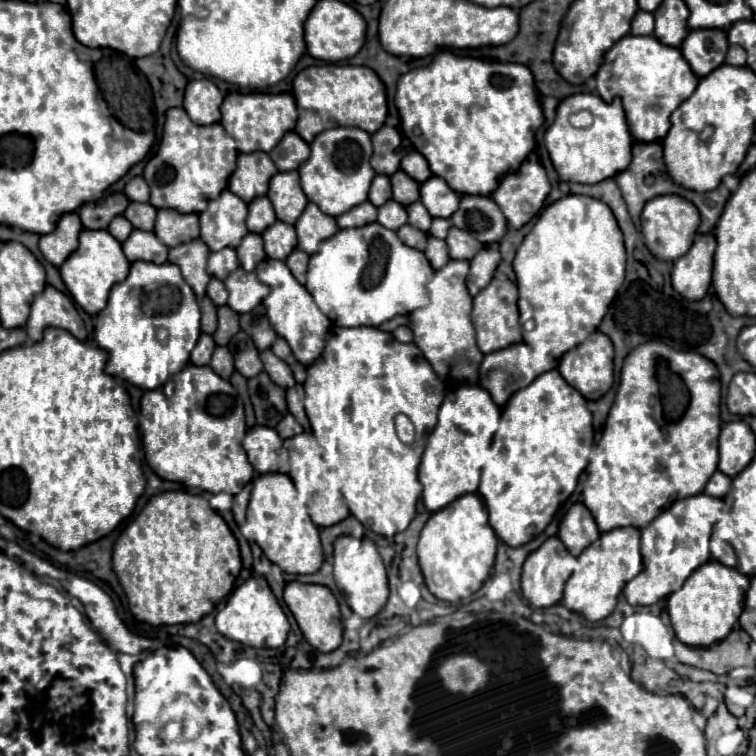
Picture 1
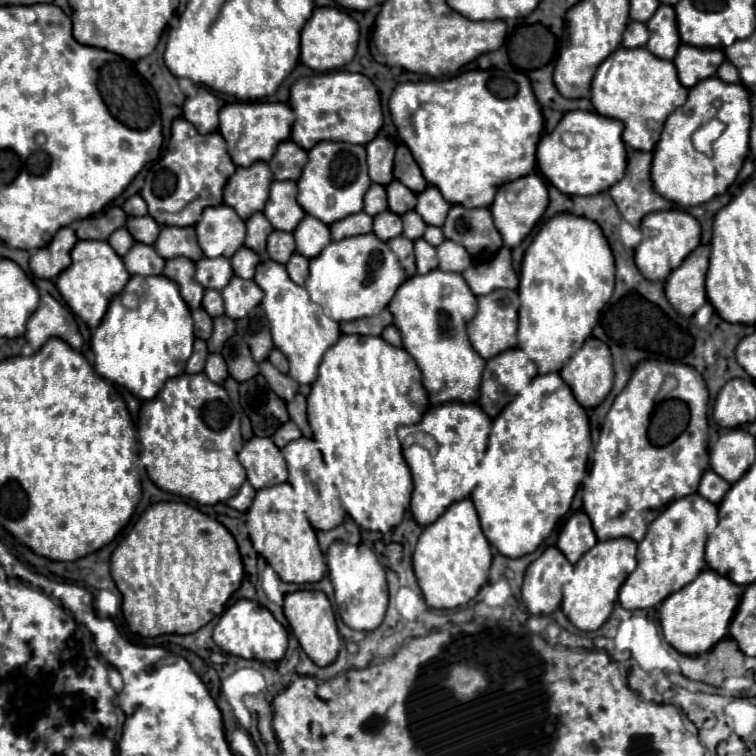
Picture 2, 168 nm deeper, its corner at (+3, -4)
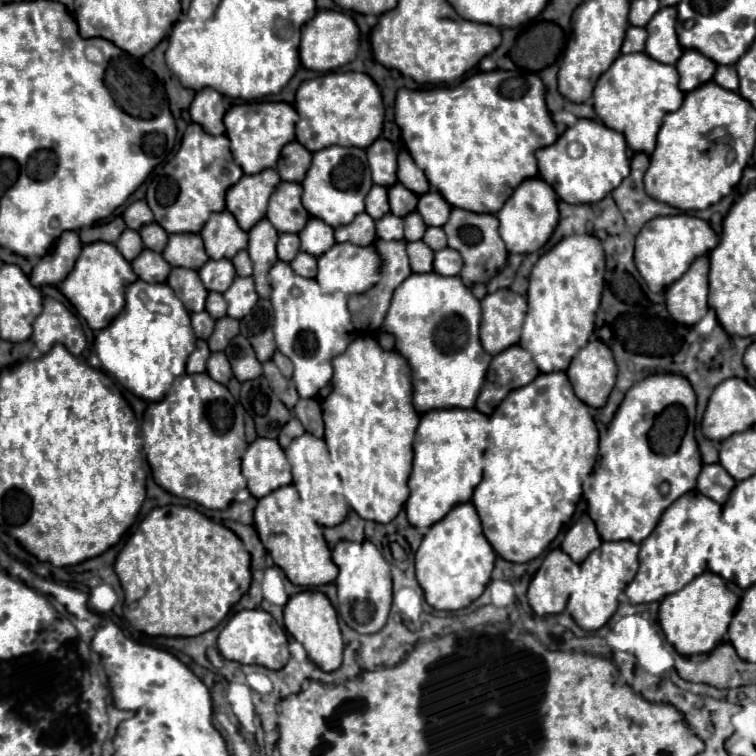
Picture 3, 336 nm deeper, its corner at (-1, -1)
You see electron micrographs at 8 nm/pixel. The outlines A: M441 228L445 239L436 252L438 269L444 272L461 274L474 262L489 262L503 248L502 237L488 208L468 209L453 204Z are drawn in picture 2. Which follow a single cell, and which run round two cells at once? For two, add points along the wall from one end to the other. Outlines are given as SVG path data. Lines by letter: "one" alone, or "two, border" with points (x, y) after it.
A: two, border (445, 239), (447, 238), (460, 244), (474, 261)

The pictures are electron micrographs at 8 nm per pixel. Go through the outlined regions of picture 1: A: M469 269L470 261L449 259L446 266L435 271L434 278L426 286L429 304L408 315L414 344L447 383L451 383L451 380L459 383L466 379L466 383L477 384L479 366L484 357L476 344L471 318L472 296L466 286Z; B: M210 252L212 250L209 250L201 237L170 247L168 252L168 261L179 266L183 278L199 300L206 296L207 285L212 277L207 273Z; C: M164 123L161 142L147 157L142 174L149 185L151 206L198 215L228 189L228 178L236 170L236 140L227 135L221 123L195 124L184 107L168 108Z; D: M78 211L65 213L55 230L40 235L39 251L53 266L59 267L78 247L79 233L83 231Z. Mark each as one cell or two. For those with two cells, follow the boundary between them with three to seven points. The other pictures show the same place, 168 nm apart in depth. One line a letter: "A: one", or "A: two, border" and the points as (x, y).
A: one
B: one
C: one
D: one

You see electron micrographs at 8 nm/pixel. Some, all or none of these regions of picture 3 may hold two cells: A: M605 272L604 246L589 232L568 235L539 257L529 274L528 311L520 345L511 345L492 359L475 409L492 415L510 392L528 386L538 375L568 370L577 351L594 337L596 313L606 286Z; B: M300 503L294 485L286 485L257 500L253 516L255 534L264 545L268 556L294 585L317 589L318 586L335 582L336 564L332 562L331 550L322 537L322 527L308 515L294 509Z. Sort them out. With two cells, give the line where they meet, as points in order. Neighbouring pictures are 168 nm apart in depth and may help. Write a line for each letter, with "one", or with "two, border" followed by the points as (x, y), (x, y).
A: two, border (519, 346), (532, 357), (535, 365), (542, 372)
B: one

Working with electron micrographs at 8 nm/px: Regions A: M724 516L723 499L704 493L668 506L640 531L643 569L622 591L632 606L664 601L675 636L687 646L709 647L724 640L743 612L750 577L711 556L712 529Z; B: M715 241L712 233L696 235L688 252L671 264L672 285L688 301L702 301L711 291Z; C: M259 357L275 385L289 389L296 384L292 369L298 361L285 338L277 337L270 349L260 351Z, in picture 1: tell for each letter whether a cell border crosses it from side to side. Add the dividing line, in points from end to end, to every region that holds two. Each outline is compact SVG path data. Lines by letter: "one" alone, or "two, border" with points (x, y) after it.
A: two, border (714, 560), (709, 559), (699, 565), (664, 601)
B: one
C: two, border (270, 350), (281, 358), (292, 368)

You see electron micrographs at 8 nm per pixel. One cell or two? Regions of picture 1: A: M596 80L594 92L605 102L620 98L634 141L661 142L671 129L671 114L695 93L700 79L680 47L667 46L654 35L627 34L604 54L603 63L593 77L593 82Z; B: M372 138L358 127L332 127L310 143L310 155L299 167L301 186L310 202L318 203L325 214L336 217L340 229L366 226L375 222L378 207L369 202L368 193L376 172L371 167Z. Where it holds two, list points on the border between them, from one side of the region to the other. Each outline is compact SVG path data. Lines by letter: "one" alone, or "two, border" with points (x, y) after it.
A: one
B: two, border (367, 199), (351, 206), (335, 216)

